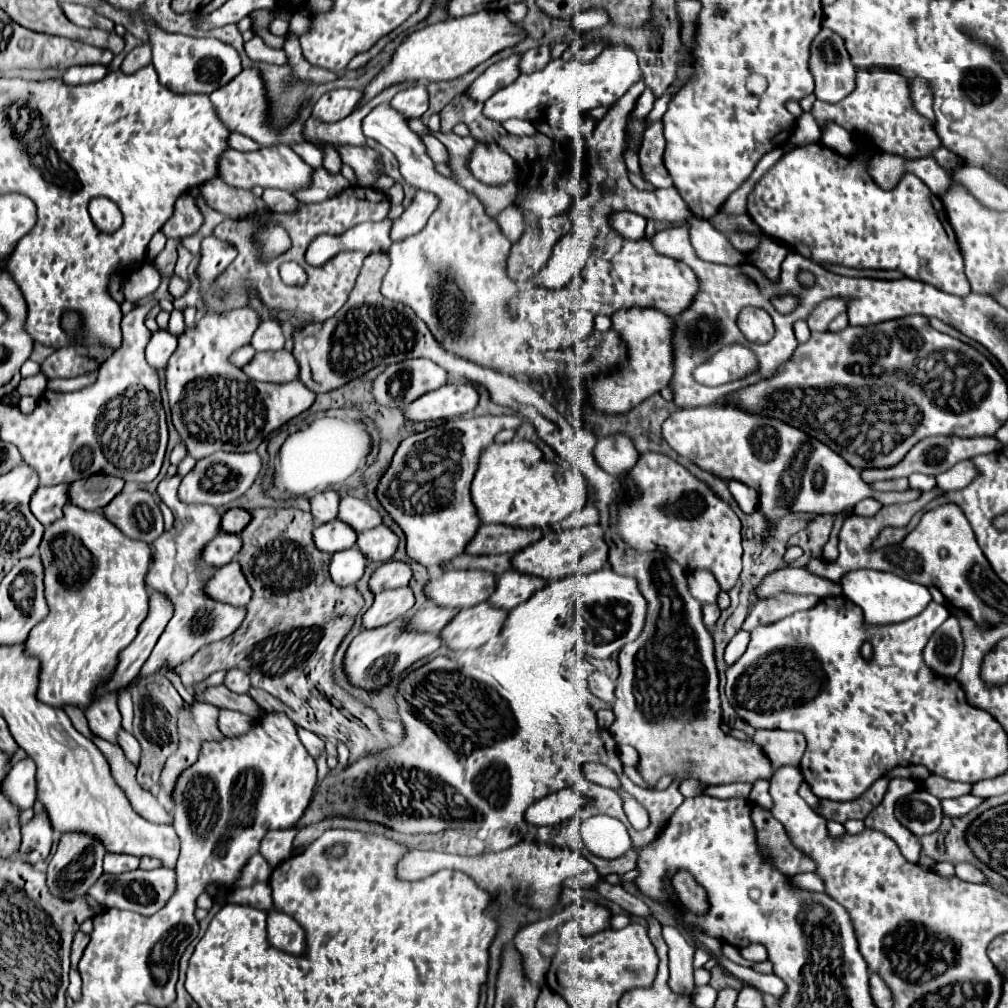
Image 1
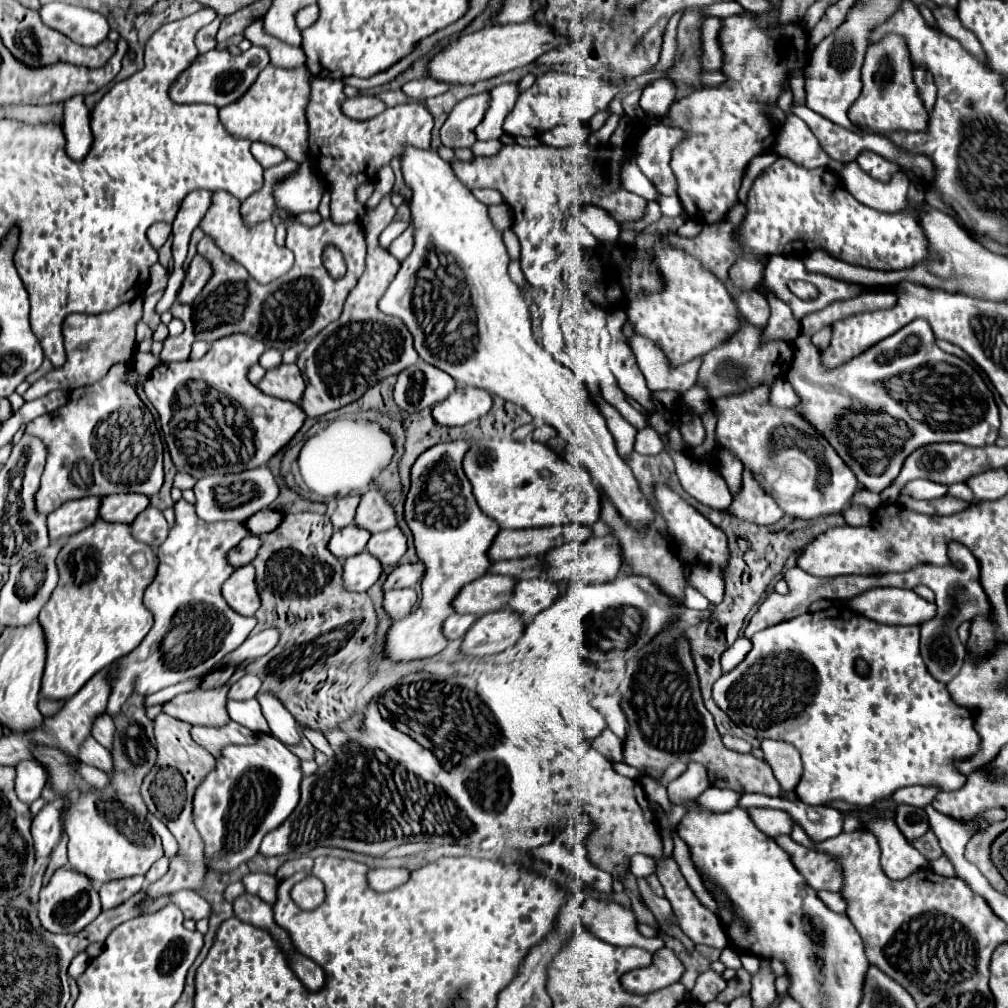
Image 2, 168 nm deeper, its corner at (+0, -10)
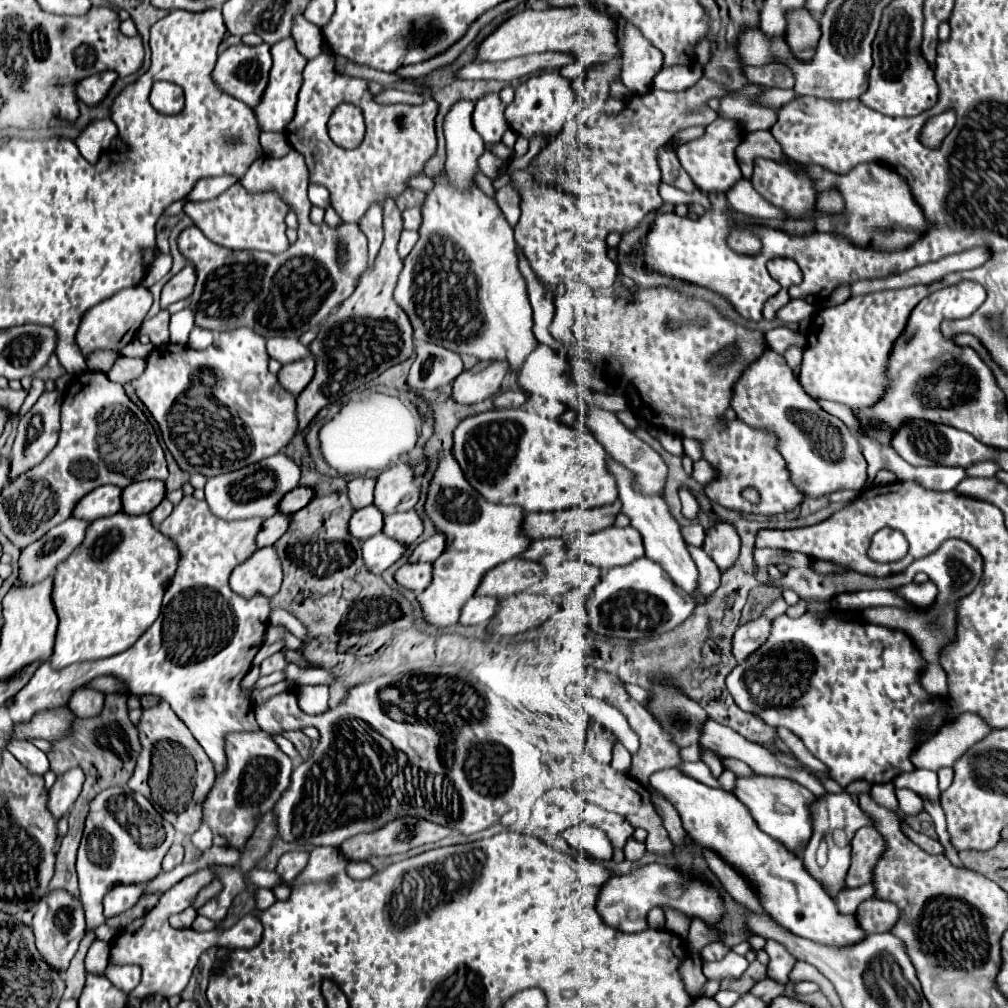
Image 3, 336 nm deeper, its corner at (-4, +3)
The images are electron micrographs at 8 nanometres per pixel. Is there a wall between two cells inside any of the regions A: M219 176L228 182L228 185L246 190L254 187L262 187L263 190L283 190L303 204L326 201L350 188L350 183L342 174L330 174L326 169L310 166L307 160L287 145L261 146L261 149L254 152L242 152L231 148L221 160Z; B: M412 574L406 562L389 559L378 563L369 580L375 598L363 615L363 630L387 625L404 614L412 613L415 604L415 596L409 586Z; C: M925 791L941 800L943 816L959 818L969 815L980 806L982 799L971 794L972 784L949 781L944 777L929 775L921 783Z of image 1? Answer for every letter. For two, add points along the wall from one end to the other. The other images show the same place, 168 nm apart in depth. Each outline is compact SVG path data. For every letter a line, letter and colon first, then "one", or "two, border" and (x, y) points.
A: two, border (315, 168), (311, 176), (310, 185), (292, 195)
B: two, border (408, 586), (385, 588), (375, 594)
C: two, border (970, 794), (955, 797), (941, 800)

